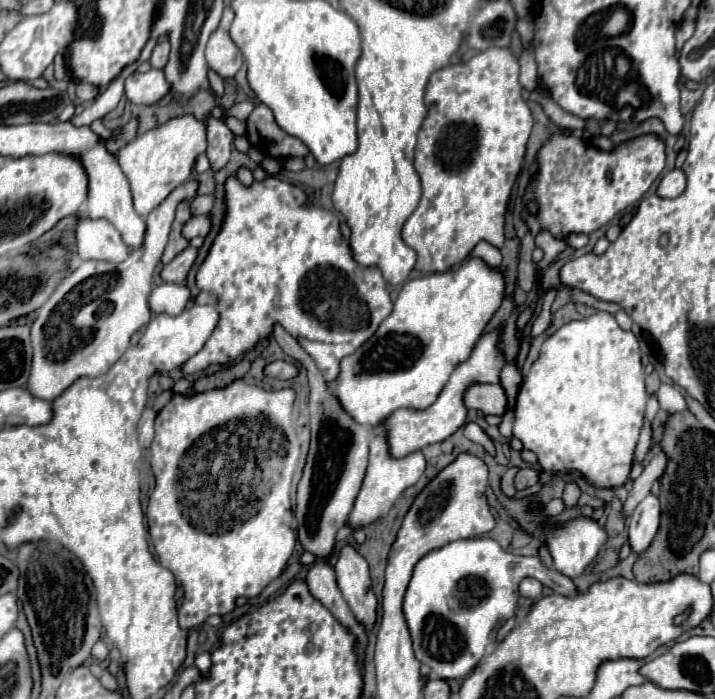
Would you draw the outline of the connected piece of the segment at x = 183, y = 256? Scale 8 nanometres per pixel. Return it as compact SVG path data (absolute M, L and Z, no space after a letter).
M187 247L185 251L181 251L169 265L163 267L161 277L167 279L169 283L185 283L189 269L193 267L195 259L197 259L197 249L195 247Z

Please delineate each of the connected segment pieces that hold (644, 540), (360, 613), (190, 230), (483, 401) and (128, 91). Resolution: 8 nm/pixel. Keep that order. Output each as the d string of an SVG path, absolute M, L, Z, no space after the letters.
M647 495L637 505L629 523L629 543L635 553L641 553L651 545L659 527L659 515L661 509L659 509L659 499L655 495Z
M345 545L337 553L335 575L343 599L349 603L355 621L359 621L367 633L373 631L377 621L377 597L371 589L367 561L351 545Z
M197 215L197 217L191 217L187 221L187 225L183 227L183 235L187 239L193 239L197 235L205 237L207 233L211 231L211 215Z
M475 383L465 393L465 405L485 415L503 415L507 409L507 395L501 385Z
M149 69L145 73L135 71L125 81L125 95L131 103L151 105L161 101L171 91L161 69Z

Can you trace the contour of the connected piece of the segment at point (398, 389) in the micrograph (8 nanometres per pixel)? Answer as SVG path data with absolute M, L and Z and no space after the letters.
M471 257L469 261L461 263L455 271L431 273L407 281L399 291L399 297L393 305L393 313L379 325L377 333L353 355L341 361L337 397L343 409L347 409L347 413L351 413L355 421L369 427L385 421L393 411L403 407L427 409L431 403L435 403L451 373L463 361L467 361L477 339L483 335L487 323L491 321L493 313L501 307L503 297L505 273L499 267L489 267L479 257Z

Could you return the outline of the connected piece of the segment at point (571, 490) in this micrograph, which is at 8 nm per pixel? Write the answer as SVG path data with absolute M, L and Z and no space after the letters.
M567 483L565 485L565 491L563 491L563 501L565 501L565 505L567 507L573 507L575 503L577 503L577 499L579 499L579 495L581 495L581 491L579 491L579 487L577 487L577 483Z

